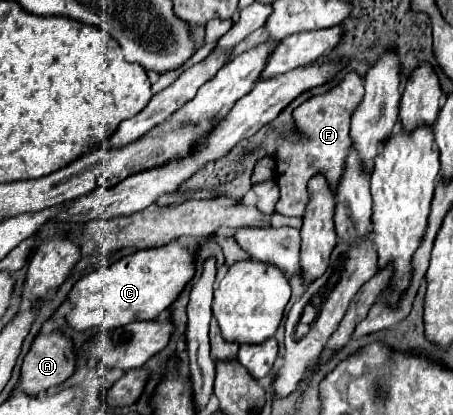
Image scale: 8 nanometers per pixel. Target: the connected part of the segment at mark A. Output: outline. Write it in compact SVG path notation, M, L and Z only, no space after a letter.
M59 331L37 335L23 359L17 389L27 395L39 395L59 387L75 371L73 343Z

